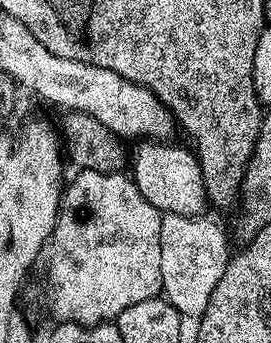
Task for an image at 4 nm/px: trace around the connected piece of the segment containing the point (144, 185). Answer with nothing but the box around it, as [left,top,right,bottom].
[131,141,207,217]

